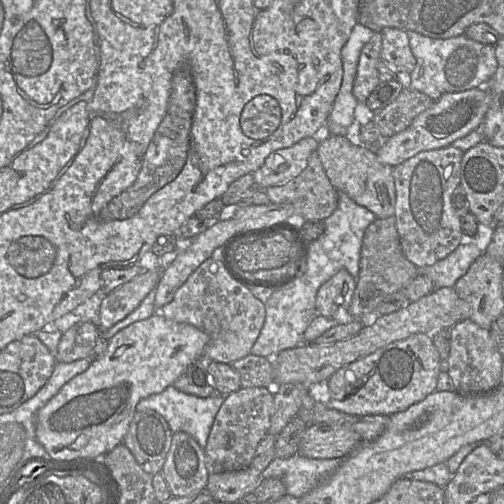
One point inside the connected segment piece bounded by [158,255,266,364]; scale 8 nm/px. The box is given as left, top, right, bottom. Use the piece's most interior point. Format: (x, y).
(211, 300)

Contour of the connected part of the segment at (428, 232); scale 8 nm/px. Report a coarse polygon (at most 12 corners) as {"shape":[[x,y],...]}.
{"shape":[[463,153],[393,167],[403,254],[418,269],[463,241],[452,193]]}

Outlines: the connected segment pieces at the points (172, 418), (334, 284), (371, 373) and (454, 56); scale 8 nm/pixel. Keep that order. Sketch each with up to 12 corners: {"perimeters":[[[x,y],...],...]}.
{"perimeters":[[[171,385],[140,400],[154,410],[173,433],[191,435],[205,449],[225,396],[207,398]],[[339,270],[318,289],[319,315],[338,324],[349,313],[356,281]],[[417,333],[332,374],[326,406],[391,416],[436,391],[440,355]],[[407,33],[410,88],[434,101],[485,87],[493,45]]]}

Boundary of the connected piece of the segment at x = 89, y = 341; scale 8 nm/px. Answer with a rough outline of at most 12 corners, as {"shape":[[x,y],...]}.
{"shape":[[79,322],[62,333],[57,362],[87,358],[101,335],[93,323]]}

